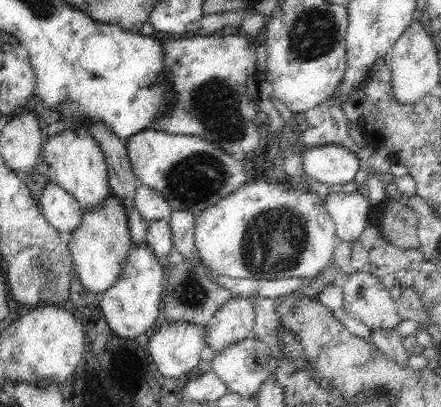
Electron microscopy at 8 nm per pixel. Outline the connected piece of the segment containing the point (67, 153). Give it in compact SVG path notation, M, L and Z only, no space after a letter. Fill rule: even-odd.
M68 129L51 137L46 136L43 154L49 164L51 180L74 196L85 211L102 206L110 196L111 186L104 153L98 141L88 132Z

